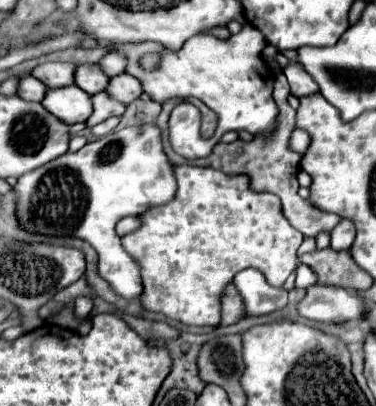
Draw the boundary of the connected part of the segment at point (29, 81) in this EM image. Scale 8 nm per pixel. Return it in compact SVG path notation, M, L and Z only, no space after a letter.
M26 75L20 81L18 95L22 99L28 99L28 101L42 101L44 95L46 95L46 91L48 91L48 87L40 79L36 79L34 75Z

